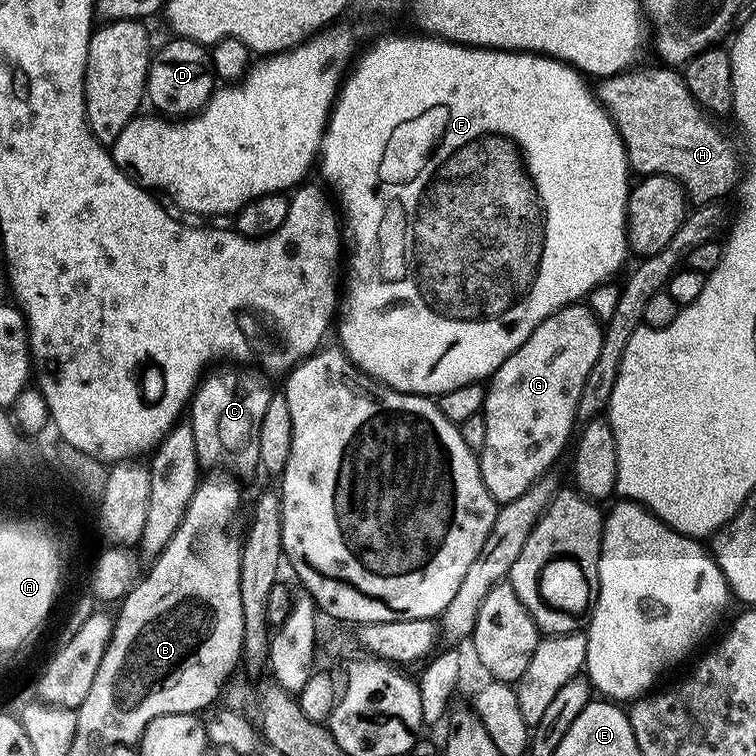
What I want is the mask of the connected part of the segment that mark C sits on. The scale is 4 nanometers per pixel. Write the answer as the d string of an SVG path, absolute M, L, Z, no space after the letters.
M220 366L212 371L196 385L196 393L190 401L197 458L205 469L216 468L212 470L227 470L237 477L248 476L260 468L258 430L266 415L266 406L270 406L273 389L264 381L265 373L252 366Z

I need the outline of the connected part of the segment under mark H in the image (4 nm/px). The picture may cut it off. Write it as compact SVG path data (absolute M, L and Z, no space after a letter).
M633 67L616 76L605 76L599 81L598 99L608 112L608 117L616 123L618 134L624 143L628 156L628 166L641 177L666 175L684 188L687 199L693 205L711 205L719 196L735 189L742 179L742 156L736 153L736 144L719 128L717 121L690 94L683 75L671 67Z

